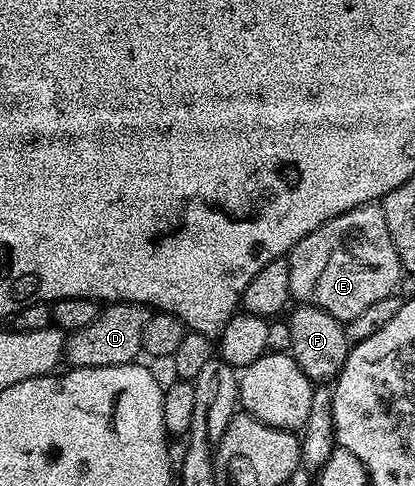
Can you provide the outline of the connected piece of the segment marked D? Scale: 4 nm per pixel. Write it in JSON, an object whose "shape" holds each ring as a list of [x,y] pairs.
{"shape":[[[110,303],[83,329],[75,329],[65,336],[64,362],[70,368],[110,367],[132,363],[142,354],[143,329],[151,311],[142,303]]]}

